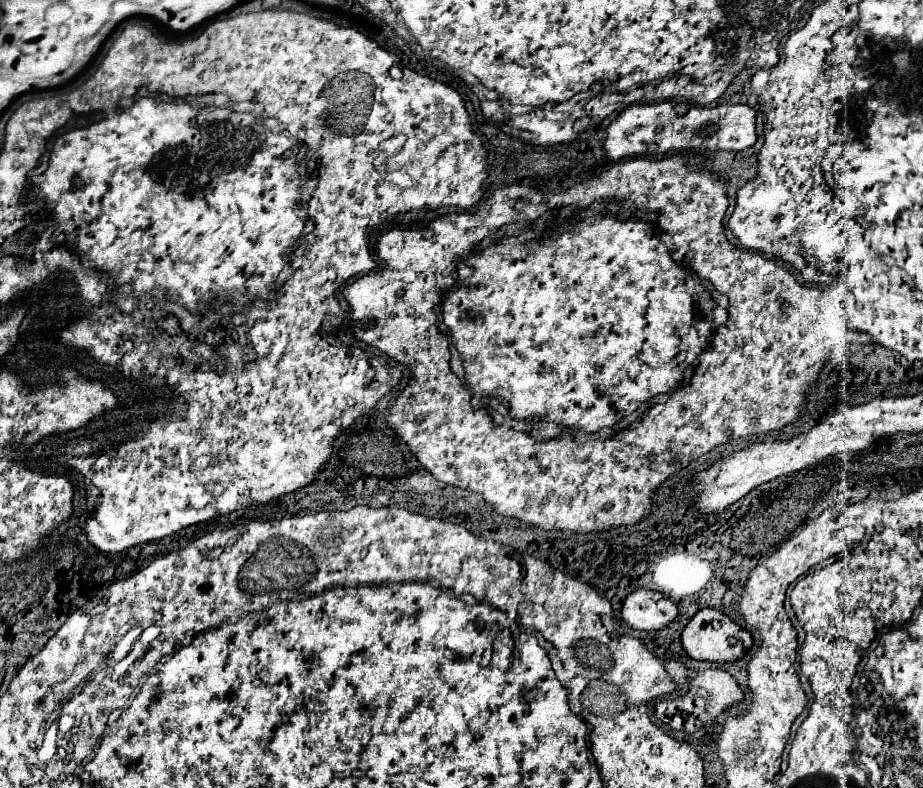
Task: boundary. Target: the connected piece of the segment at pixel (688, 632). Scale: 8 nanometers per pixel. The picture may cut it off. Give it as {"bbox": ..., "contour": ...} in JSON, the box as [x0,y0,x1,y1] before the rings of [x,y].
{"bbox":[682,609,752,663],"contour":[[[700,609],[690,623],[686,625],[682,633],[682,645],[686,653],[696,661],[712,661],[712,663],[732,663],[740,657],[744,657],[752,647],[752,635],[738,627],[728,615],[716,611],[716,609]]]}

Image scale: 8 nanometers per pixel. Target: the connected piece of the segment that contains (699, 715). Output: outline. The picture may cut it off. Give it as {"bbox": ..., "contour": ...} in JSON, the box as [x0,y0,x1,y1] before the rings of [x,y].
{"bbox":[656,669,744,733],"contour":[[[708,669],[692,679],[692,687],[684,697],[660,701],[656,705],[656,717],[662,723],[668,723],[676,731],[692,733],[704,725],[712,725],[720,713],[724,713],[734,703],[740,703],[742,699],[744,699],[744,691],[738,687],[736,679],[730,673],[726,673],[722,669]]]}

